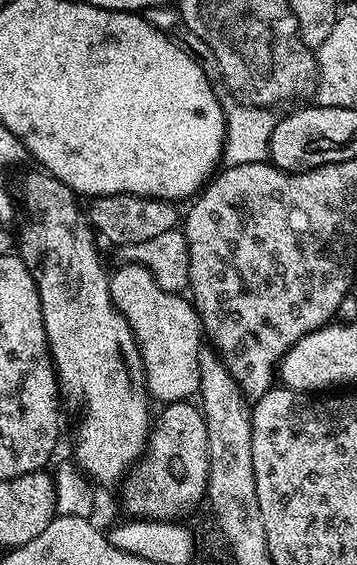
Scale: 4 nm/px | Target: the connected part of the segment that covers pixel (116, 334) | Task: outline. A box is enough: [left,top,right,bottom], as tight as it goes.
[19,171,151,486]

